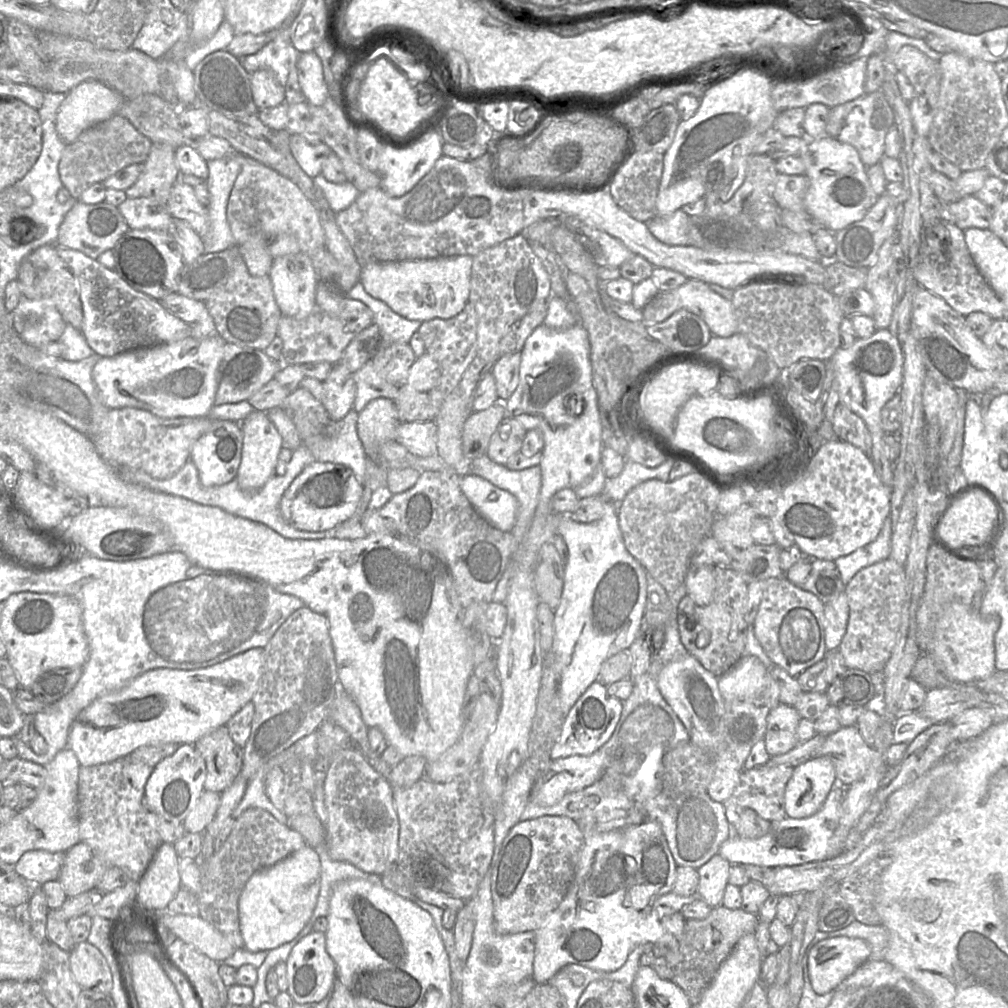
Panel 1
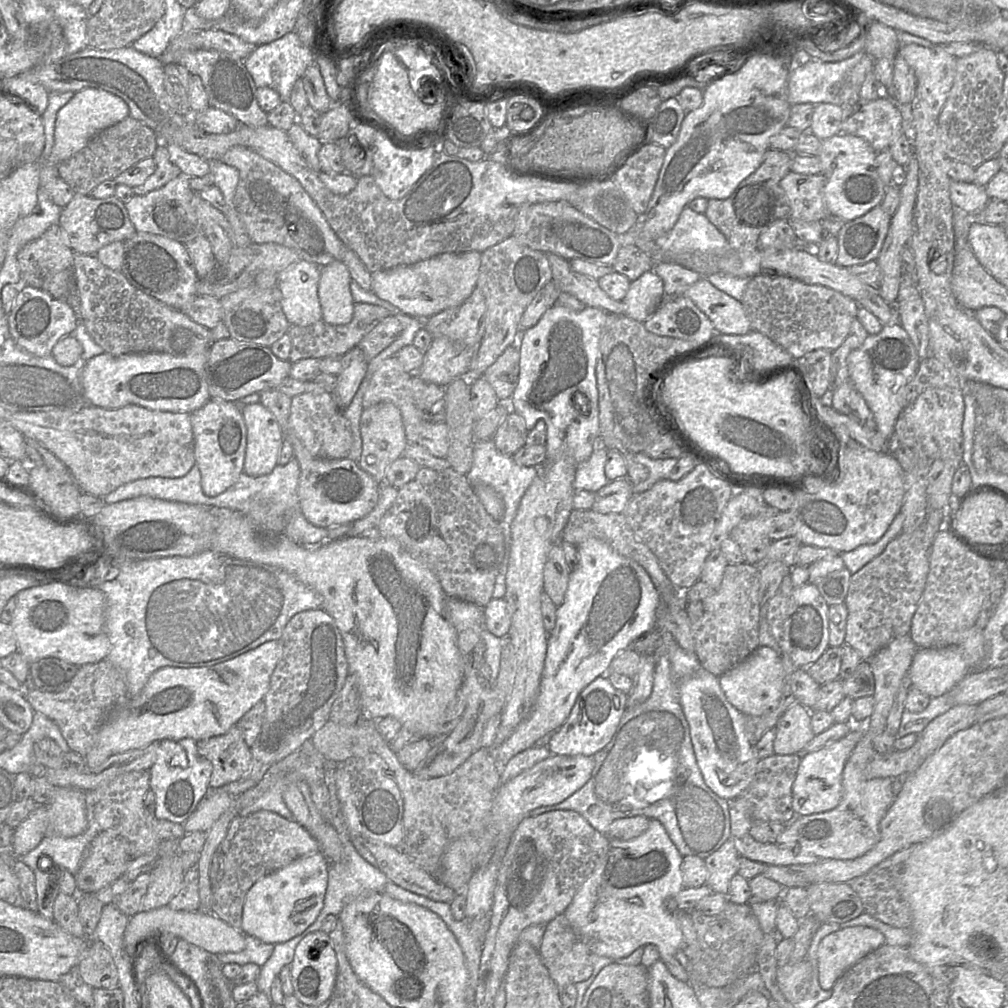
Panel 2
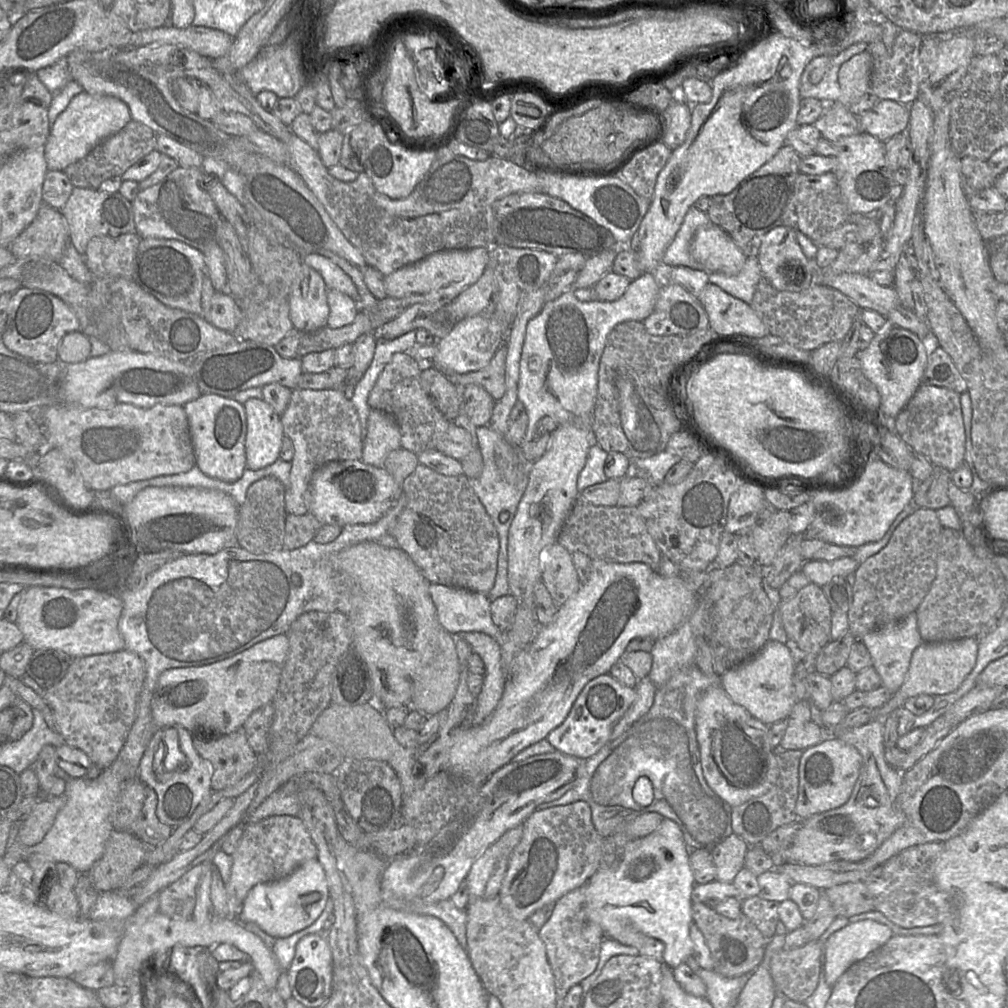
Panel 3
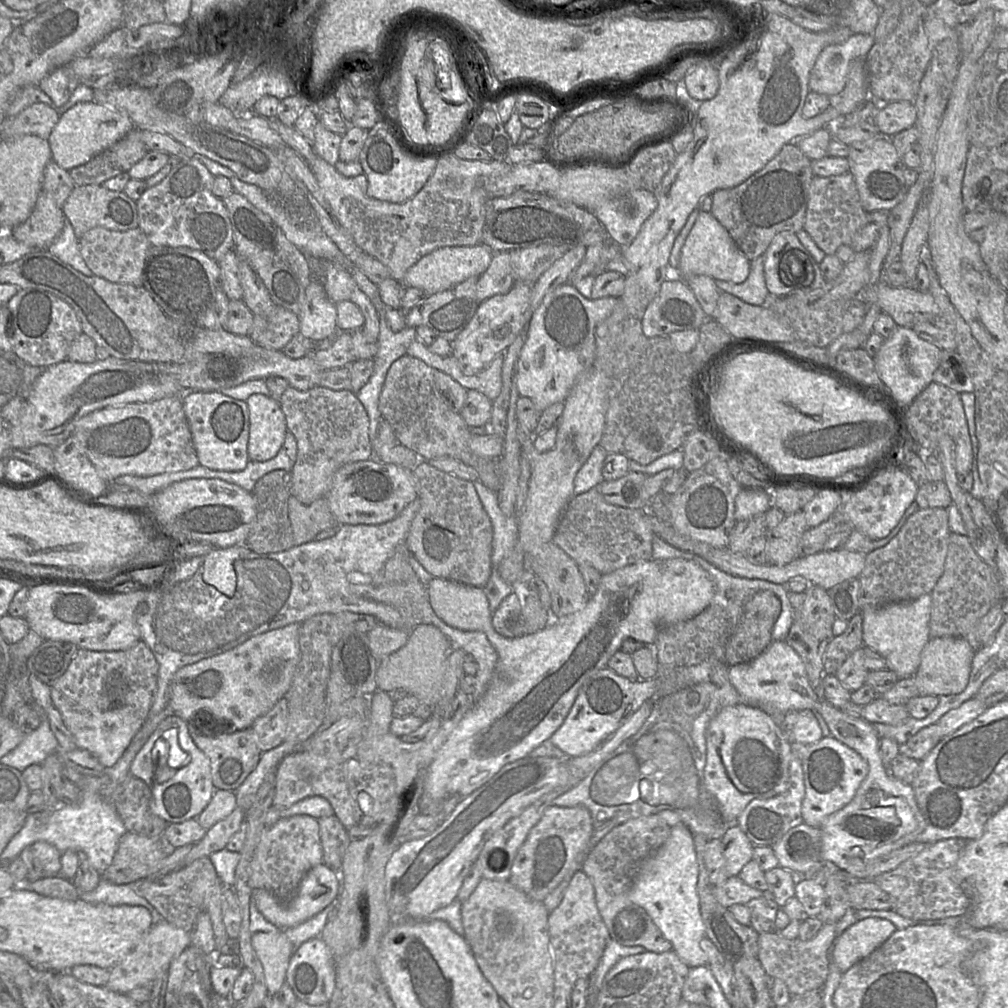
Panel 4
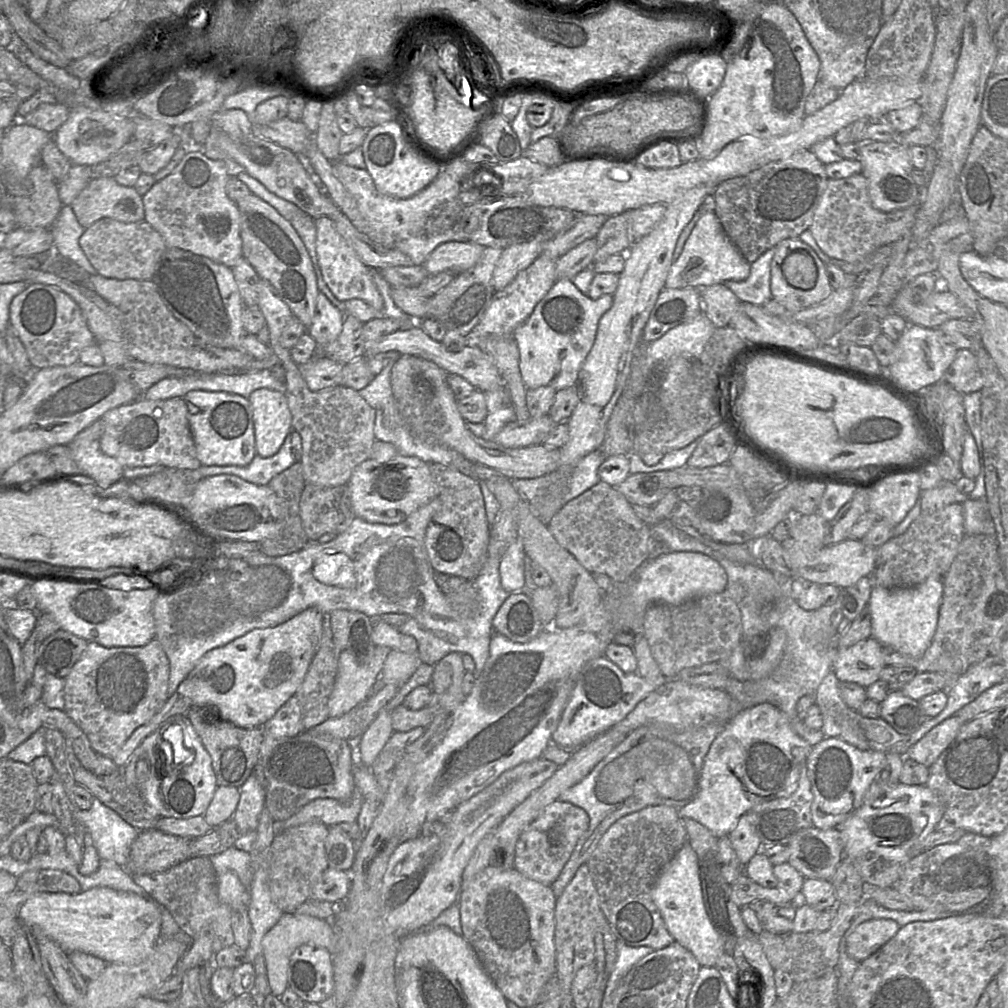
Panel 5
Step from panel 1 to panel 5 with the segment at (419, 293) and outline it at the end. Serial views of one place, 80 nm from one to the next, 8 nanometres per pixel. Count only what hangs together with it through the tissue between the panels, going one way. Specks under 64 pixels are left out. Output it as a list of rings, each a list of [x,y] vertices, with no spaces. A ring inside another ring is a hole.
[[[468,241],[446,242],[434,249],[422,265],[429,275],[445,271],[459,274],[472,268],[478,262],[484,248]]]

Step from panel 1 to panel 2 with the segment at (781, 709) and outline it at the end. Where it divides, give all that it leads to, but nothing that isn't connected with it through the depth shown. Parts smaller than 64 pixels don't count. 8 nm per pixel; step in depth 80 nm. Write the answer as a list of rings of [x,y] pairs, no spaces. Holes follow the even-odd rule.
[[[797,702],[783,712],[775,726],[774,754],[797,754],[815,737],[811,716],[812,711]]]

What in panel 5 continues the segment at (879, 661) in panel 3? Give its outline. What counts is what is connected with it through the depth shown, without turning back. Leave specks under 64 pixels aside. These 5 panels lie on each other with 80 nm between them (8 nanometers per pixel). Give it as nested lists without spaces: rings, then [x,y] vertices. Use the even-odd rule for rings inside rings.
[[[930,576],[918,585],[905,588],[873,587],[867,604],[872,621],[871,637],[887,650],[921,657],[935,633],[942,594],[942,576]]]

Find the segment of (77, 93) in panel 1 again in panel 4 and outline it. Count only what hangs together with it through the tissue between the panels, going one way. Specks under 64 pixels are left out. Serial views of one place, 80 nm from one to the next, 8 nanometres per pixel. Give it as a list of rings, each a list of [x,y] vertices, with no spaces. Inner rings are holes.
[[[80,102],[60,115],[47,141],[51,160],[69,171],[89,162],[94,156],[110,148],[135,128],[127,113],[121,109],[92,102]]]

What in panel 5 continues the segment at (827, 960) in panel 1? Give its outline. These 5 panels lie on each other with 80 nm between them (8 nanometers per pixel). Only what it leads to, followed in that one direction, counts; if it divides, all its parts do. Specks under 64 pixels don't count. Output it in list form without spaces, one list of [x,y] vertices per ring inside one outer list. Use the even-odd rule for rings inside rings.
[[[873,918],[861,923],[846,938],[847,953],[862,961],[883,947],[898,932],[900,926],[890,919]]]

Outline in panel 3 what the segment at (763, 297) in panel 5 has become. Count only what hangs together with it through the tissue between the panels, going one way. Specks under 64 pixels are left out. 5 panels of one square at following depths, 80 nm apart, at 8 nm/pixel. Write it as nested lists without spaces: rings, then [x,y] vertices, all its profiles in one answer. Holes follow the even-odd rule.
[[[746,257],[741,271],[734,276],[721,272],[709,273],[709,282],[748,304],[752,302],[757,284],[761,279],[761,270],[756,257]]]

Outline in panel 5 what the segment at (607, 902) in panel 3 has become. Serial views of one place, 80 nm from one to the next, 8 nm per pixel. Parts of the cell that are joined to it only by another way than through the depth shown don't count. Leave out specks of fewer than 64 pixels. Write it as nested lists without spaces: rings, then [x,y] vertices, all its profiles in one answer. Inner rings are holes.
[[[686,842],[662,869],[651,890],[651,897],[674,941],[689,950],[701,967],[714,967],[720,955],[727,949],[706,913],[697,856],[689,842]]]

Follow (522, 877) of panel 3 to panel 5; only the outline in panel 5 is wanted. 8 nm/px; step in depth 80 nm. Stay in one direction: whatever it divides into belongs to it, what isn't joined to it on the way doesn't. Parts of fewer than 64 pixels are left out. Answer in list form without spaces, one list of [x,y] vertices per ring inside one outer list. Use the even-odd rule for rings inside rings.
[[[553,801],[520,835],[516,844],[514,868],[529,879],[551,886],[588,827],[589,816],[585,810],[568,802]]]

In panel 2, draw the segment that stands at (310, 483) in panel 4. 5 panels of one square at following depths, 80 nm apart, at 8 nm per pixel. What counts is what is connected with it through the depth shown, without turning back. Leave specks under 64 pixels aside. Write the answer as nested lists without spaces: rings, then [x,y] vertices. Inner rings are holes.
[[[304,392],[295,395],[290,405],[289,427],[316,458],[345,459],[352,446],[352,434],[343,411],[331,393]]]

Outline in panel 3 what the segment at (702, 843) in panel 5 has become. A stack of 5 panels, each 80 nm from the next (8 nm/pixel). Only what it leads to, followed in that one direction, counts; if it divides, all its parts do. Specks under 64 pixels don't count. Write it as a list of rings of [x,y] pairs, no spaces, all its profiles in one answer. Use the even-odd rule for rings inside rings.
[[[697,902],[693,904],[692,917],[710,949],[715,972],[726,978],[735,978],[760,966],[769,940],[746,915],[742,913],[738,918],[731,919],[717,913],[708,904]]]

